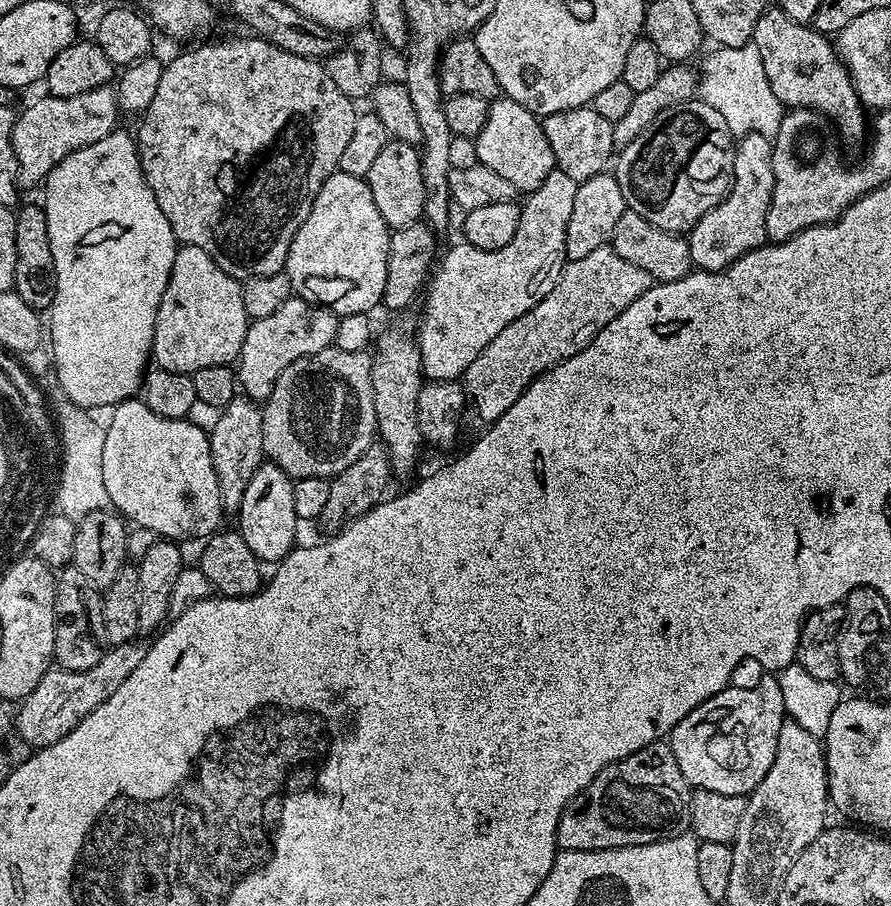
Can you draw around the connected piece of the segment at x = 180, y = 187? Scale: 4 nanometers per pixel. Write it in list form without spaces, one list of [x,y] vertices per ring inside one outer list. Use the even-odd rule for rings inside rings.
[[[243,34],[237,40],[220,40],[217,44],[200,44],[172,61],[167,61],[162,70],[162,78],[158,78],[158,90],[150,106],[142,113],[144,120],[140,129],[134,132],[136,152],[140,156],[142,174],[154,190],[154,198],[158,198],[158,206],[162,206],[162,214],[166,214],[166,222],[170,222],[170,230],[174,230],[177,241],[181,245],[198,246],[198,250],[206,250],[226,274],[238,281],[249,280],[255,276],[269,276],[284,271],[284,263],[290,250],[290,242],[294,242],[294,234],[298,234],[298,226],[306,222],[306,214],[310,214],[310,206],[314,206],[314,198],[318,198],[318,190],[338,171],[344,147],[348,145],[350,134],[354,130],[354,122],[358,115],[357,105],[349,96],[342,94],[334,81],[330,79],[327,67],[319,59],[302,58],[298,54],[290,54],[290,50],[282,50],[261,36]]]

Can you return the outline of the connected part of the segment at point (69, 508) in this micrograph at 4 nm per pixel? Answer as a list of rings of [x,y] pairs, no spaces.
[[[61,399],[61,404],[54,408],[58,421],[58,440],[62,445],[62,463],[60,485],[56,488],[56,500],[59,511],[79,522],[86,514],[99,512],[109,507],[105,483],[102,480],[102,448],[105,425],[91,420],[85,409],[76,407],[71,400]]]

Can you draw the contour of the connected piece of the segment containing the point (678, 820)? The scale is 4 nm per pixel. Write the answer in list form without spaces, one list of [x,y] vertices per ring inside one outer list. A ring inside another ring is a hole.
[[[657,742],[606,766],[562,810],[557,845],[566,852],[642,846],[689,831],[693,789],[682,778],[668,742]]]

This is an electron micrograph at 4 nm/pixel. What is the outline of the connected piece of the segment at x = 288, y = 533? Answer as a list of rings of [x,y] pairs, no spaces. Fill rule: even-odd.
[[[271,462],[260,465],[259,470],[250,478],[246,494],[242,494],[238,519],[240,537],[254,550],[256,559],[261,562],[279,562],[292,551],[296,540],[298,521],[294,514],[294,486],[292,477]]]

